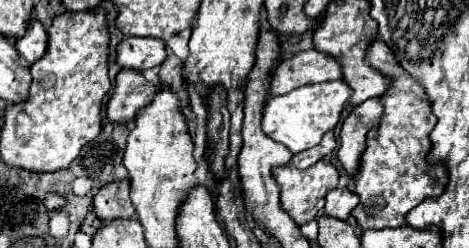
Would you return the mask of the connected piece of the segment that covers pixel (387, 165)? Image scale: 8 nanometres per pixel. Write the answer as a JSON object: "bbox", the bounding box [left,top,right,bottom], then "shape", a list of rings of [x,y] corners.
{"bbox":[347,40,447,230],"shape":[[[377,40],[377,42],[371,44],[371,50],[367,52],[367,62],[371,62],[371,66],[375,66],[379,72],[391,76],[393,84],[381,96],[381,102],[385,106],[385,114],[381,118],[379,128],[371,130],[371,134],[367,134],[367,148],[365,148],[365,152],[361,156],[359,172],[357,172],[357,176],[353,180],[347,182],[347,188],[361,198],[359,206],[353,210],[353,216],[357,218],[357,224],[363,230],[369,230],[369,228],[377,228],[377,230],[379,228],[399,228],[399,226],[405,224],[405,216],[407,216],[407,212],[411,208],[415,208],[425,198],[435,198],[435,196],[441,196],[445,192],[447,170],[445,170],[443,162],[433,164],[433,162],[427,160],[427,156],[431,152],[429,134],[435,128],[437,118],[431,112],[431,102],[429,102],[427,94],[425,94],[425,88],[403,70],[403,66],[395,60],[393,52],[383,42]]]}

